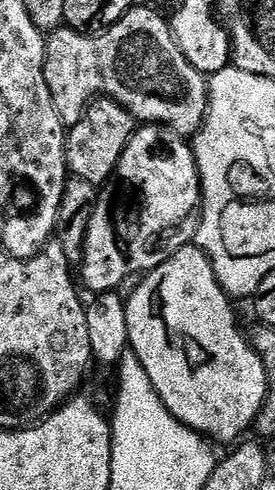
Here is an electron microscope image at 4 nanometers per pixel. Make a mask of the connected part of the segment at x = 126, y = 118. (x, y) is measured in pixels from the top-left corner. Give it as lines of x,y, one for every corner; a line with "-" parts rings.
107,96
93,101
78,120
78,124
74,124
67,131
64,155
68,161
69,171
97,188
103,187
103,182
115,175
122,160
122,152
137,129
137,119
133,118
132,113
122,104
113,102

